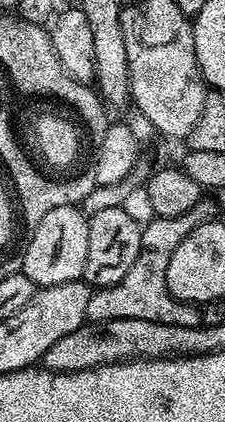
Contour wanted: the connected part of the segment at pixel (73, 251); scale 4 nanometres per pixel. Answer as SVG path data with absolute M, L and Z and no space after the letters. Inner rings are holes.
M62 205L58 209L50 209L50 213L46 213L46 217L39 219L38 229L34 229L28 246L22 252L24 275L30 277L30 281L34 281L37 288L74 283L83 276L86 269L86 255L90 249L88 221L89 216L85 215L83 210L76 205Z

